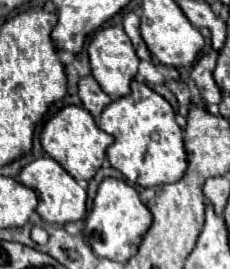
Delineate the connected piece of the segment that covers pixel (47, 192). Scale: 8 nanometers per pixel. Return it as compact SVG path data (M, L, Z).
M51 157L35 159L33 163L25 165L21 175L21 183L29 189L33 189L39 195L37 213L43 217L43 221L53 225L65 225L69 221L81 221L87 213L87 191Z

